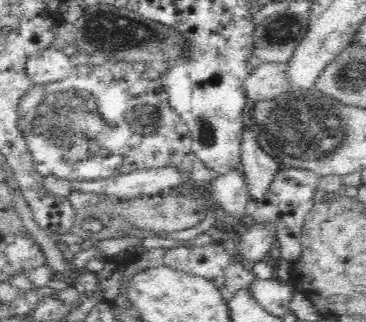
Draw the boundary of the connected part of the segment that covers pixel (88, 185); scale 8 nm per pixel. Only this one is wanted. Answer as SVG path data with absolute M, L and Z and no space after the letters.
M153 169L97 180L69 180L69 188L76 192L107 194L109 198L131 199L141 195L155 195L167 189L179 189L181 177L173 169Z

